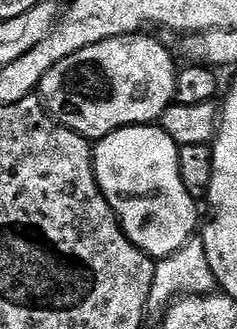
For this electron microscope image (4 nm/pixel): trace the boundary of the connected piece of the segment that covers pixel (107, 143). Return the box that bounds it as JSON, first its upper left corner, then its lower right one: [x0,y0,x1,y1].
[94,123,202,259]

